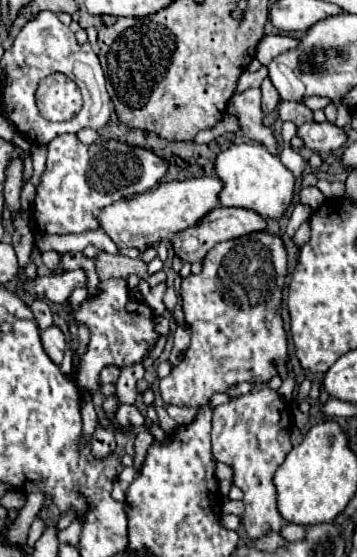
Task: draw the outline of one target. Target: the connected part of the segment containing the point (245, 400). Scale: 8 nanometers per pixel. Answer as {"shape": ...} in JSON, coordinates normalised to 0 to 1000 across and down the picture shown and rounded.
{"shape":[[[711,688],[695,709],[644,716],[639,724],[599,731],[594,741],[594,817],[599,828],[633,831],[655,842],[655,871],[683,885],[678,899],[689,921],[678,935],[695,961],[717,968],[739,957],[784,953],[796,932],[773,907],[779,885],[768,874],[768,849],[818,806],[807,727],[773,698],[756,698],[745,688]]]}

